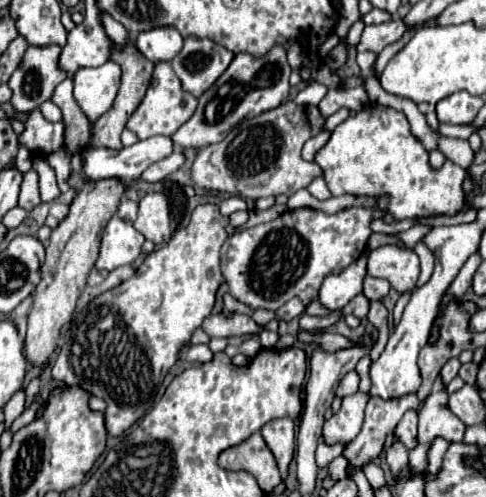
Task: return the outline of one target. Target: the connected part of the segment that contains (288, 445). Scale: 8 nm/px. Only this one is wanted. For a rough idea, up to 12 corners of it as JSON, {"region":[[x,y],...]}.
{"region":[[273,419],[261,429],[285,479],[295,453],[295,423]]}

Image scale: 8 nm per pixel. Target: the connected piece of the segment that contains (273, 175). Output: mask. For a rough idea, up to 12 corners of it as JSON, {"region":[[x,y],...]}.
{"region":[[285,101],[199,149],[205,191],[291,197],[321,177],[301,157],[325,119]]}

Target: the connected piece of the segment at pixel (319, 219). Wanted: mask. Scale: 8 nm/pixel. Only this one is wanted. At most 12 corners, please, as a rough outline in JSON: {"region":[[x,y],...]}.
{"region":[[303,207],[229,235],[229,293],[277,311],[363,255],[375,207]]}

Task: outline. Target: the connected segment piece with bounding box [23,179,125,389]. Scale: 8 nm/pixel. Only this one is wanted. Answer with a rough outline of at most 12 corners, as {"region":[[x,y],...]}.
{"region":[[87,181],[31,295],[23,389],[71,321],[125,187]]}

